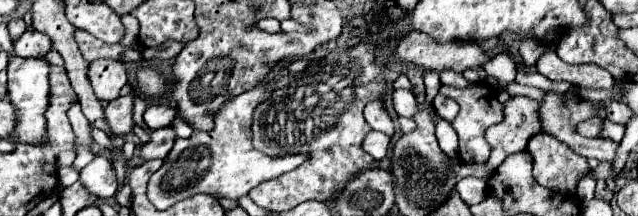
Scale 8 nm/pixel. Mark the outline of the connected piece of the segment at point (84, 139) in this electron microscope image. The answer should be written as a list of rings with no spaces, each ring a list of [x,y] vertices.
[[[74,103],[68,115],[70,115],[70,123],[72,123],[72,129],[74,129],[74,135],[76,135],[76,141],[74,141],[74,151],[76,151],[76,155],[78,155],[78,149],[80,149],[80,147],[92,149],[92,145],[94,145],[92,127],[90,127],[88,119],[86,119],[86,117],[82,115],[82,111],[80,111],[80,103]]]

